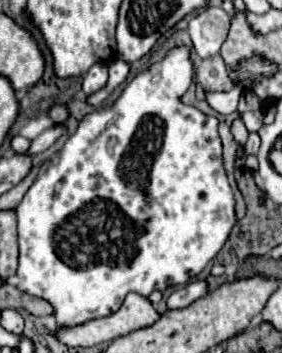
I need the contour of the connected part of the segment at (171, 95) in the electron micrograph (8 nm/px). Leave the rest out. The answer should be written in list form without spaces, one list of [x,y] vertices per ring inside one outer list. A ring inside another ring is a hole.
[[[174,46],[160,62],[154,62],[146,70],[134,76],[134,80],[122,90],[120,98],[96,112],[86,114],[76,132],[68,136],[66,144],[60,150],[60,158],[52,164],[44,174],[40,174],[34,184],[24,194],[22,202],[16,208],[18,216],[18,242],[20,242],[20,264],[16,272],[16,286],[26,294],[48,300],[54,306],[54,316],[58,326],[76,326],[80,322],[88,322],[92,318],[102,318],[104,314],[112,314],[120,308],[120,302],[128,292],[136,292],[140,296],[148,296],[154,290],[166,290],[168,286],[182,286],[194,280],[208,262],[216,258],[220,248],[224,246],[232,226],[236,224],[234,214],[234,192],[228,184],[224,166],[222,166],[222,142],[218,136],[218,120],[214,116],[206,116],[192,106],[184,106],[180,96],[194,82],[196,62],[192,60],[190,46]]]

